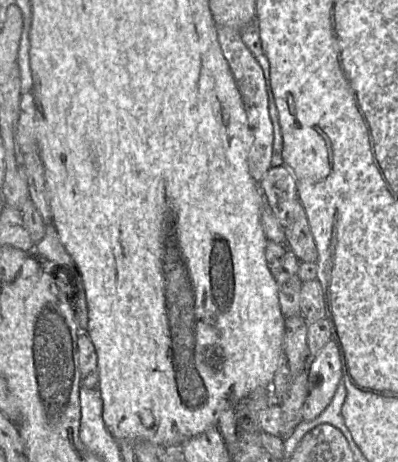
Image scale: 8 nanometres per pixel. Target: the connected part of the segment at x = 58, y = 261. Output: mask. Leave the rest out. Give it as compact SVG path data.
M46 225L45 235L34 246L41 259L47 260L54 268L55 282L75 306L75 317L80 332L86 332L88 310L82 276L73 259L60 242L56 228Z

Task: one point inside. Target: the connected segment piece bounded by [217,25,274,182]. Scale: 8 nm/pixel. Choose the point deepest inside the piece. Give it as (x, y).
(249, 77)

